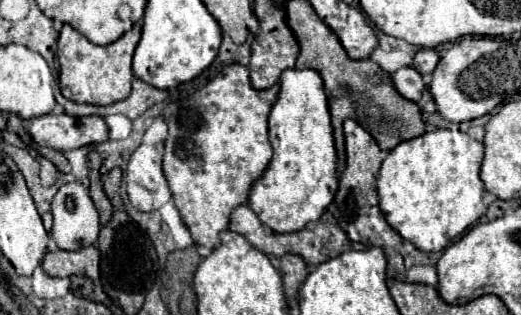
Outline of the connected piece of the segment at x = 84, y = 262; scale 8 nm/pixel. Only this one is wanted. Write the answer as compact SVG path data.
M83 247L77 251L53 251L47 253L43 263L43 271L51 277L71 277L71 275L85 275L89 279L99 277L99 251L97 247Z

